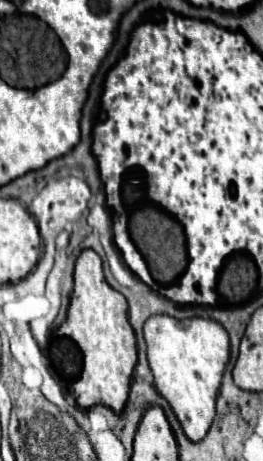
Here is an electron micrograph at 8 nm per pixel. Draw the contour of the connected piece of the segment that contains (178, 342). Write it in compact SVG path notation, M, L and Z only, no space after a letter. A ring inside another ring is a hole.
M152 315L144 323L144 339L156 391L174 409L186 437L190 441L204 439L216 413L216 395L230 359L226 329L218 321L202 317L176 319L170 315Z

